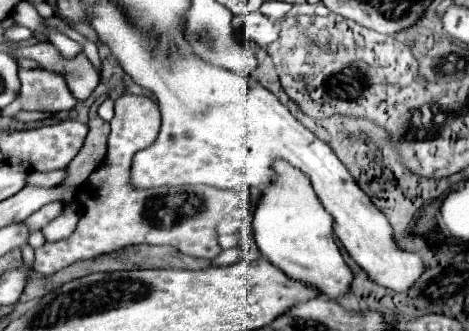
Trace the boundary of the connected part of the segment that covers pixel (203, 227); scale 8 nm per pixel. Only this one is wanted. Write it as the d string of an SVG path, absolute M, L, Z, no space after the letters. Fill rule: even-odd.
M122 96L116 102L116 116L112 118L112 132L108 138L108 154L104 164L96 168L88 180L78 188L76 200L80 202L82 218L76 232L60 242L46 242L34 260L34 270L40 274L54 274L72 262L110 254L112 250L130 244L168 244L184 254L214 260L222 248L218 244L216 226L234 208L238 194L232 190L220 190L214 186L176 186L176 188L152 188L136 190L130 182L132 158L138 150L148 148L160 130L158 104L140 96Z

